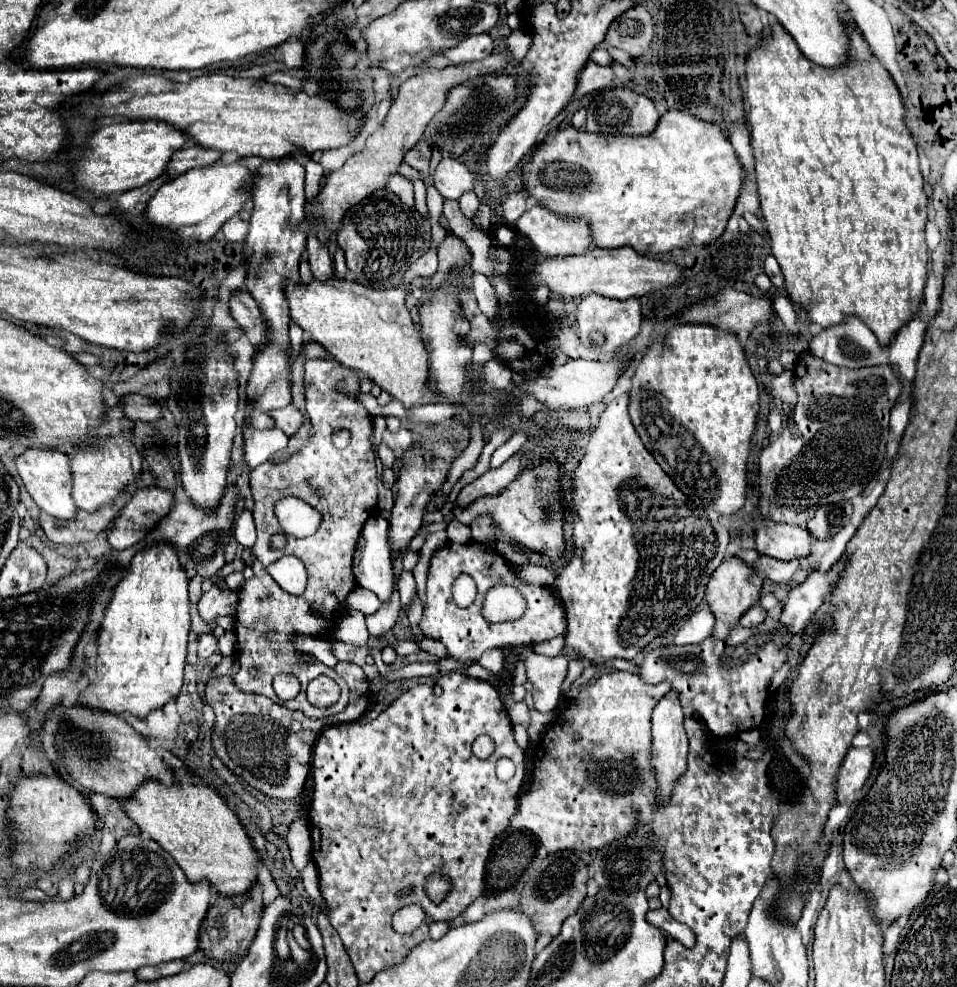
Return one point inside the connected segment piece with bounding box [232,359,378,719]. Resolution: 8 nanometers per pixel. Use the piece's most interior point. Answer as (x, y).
(344, 480)

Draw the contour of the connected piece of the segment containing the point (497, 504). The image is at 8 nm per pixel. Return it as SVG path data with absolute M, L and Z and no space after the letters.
M544 463L544 465L536 465L532 469L524 469L518 475L518 479L514 479L500 495L482 497L464 509L454 507L454 515L464 525L470 525L480 515L492 515L494 527L500 529L508 539L520 543L528 551L544 553L552 559L558 559L566 551L564 507L562 507L558 471L560 471L560 467L556 463Z

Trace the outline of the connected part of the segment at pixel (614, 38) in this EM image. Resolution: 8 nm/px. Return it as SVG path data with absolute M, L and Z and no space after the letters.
M640 5L630 7L622 15L618 15L604 37L604 43L610 47L624 49L632 57L638 57L648 51L654 35L652 15Z

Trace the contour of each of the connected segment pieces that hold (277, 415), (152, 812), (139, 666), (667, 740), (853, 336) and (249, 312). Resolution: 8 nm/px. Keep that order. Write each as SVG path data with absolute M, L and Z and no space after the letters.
M288 405L278 411L270 411L270 417L274 419L274 427L282 429L288 437L292 437L302 425L302 415L294 405Z
M176 771L176 779L176 787L144 783L136 799L124 801L128 817L180 863L192 883L208 881L220 895L248 893L258 881L260 857L240 819L212 787L196 785L184 771Z
M156 543L142 549L134 559L128 575L114 589L112 601L106 609L102 629L98 635L98 657L96 657L96 679L86 685L80 693L78 705L108 711L120 715L130 711L138 719L154 709L162 709L170 699L176 699L182 687L184 661L186 661L186 643L190 631L190 613L188 613L188 577L180 571L178 555L166 543Z
M670 691L666 695L666 699L660 699L660 703L654 709L652 715L652 769L654 769L654 777L658 783L658 803L666 803L672 797L672 789L678 783L678 779L684 775L684 771L688 769L688 737L682 725L682 707L678 701L678 693Z
M848 317L844 323L834 325L830 329L822 329L812 341L810 341L810 353L818 359L824 359L826 363L832 365L842 365L850 369L860 369L860 367L872 367L872 365L884 365L888 363L888 347L878 345L876 337L872 331L858 319Z
M238 289L230 295L230 315L232 319L240 325L240 329L246 331L246 337L248 341L252 343L254 351L260 351L268 339L268 327L266 323L262 321L262 313L260 313L260 307L258 303L248 295L248 291L244 289Z

